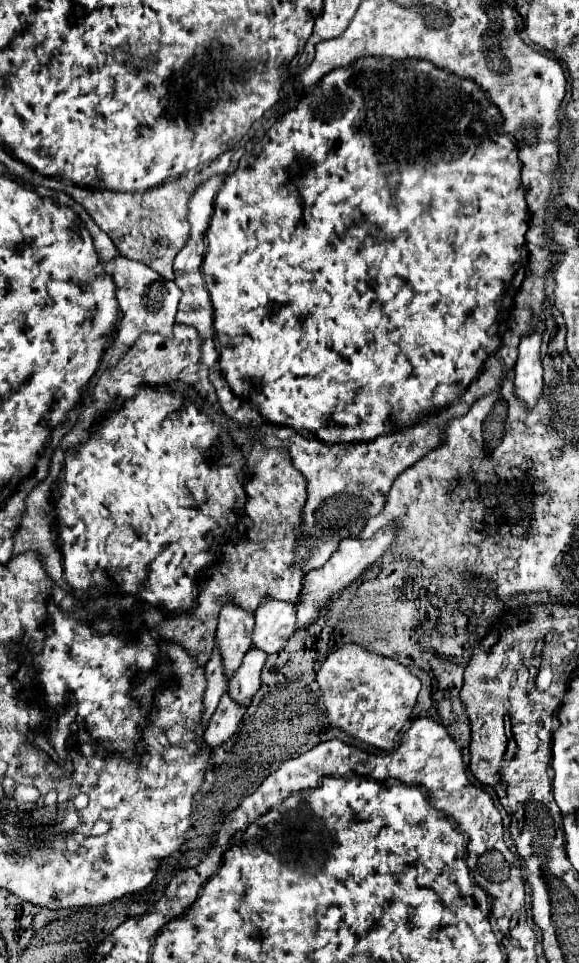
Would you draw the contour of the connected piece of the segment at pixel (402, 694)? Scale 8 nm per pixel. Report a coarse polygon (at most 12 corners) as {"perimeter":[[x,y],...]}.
{"perimeter":[[356,644],[316,680],[328,722],[380,750],[410,718],[420,680]]}

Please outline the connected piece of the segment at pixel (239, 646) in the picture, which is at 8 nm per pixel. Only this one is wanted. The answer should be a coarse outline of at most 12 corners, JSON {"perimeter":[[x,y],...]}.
{"perimeter":[[226,604],[216,642],[226,682],[250,650],[254,614]]}

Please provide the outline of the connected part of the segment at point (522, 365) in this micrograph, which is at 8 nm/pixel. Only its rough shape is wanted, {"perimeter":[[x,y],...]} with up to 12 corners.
{"perimeter":[[540,332],[522,336],[514,366],[516,396],[528,406],[544,388]]}

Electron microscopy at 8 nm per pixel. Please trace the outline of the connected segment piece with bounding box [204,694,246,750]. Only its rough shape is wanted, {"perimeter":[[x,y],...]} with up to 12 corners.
{"perimeter":[[228,694],[220,698],[204,732],[206,744],[216,750],[234,732],[244,708]]}

